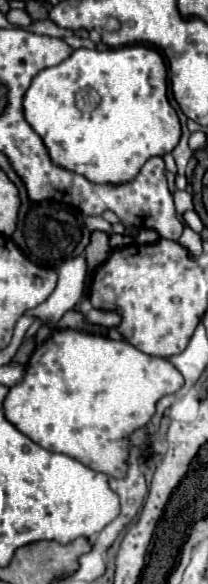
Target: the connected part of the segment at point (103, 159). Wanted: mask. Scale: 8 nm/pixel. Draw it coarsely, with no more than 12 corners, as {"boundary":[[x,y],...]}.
{"boundary":[[154,48],[74,50],[24,116],[54,164],[130,182],[180,120]]}

